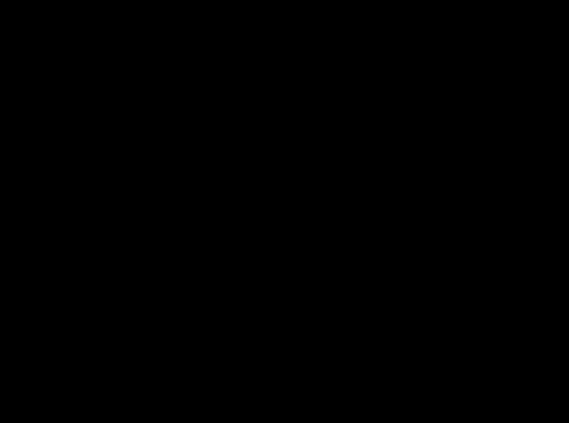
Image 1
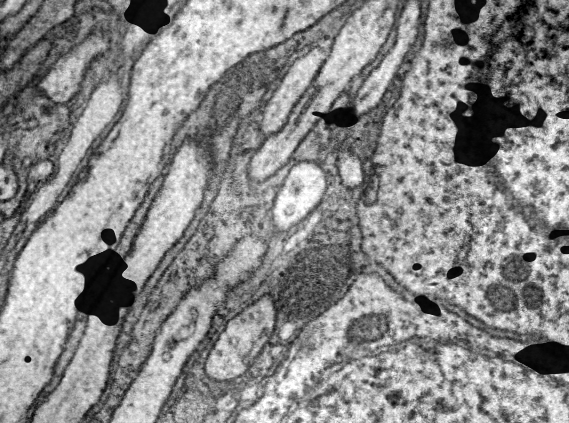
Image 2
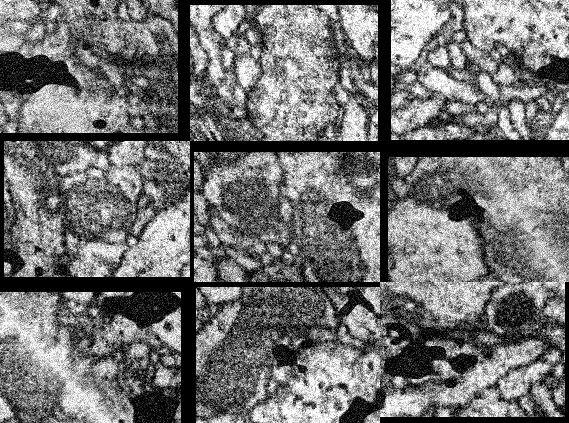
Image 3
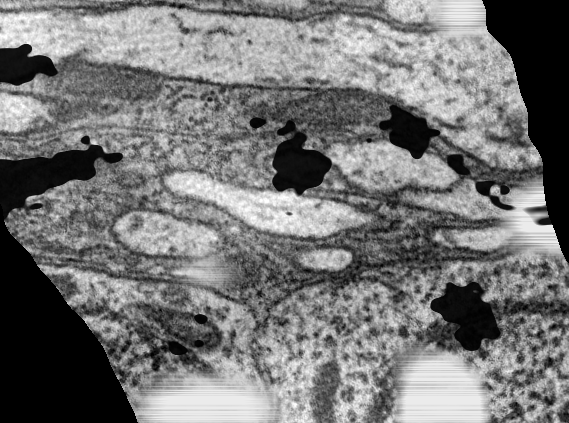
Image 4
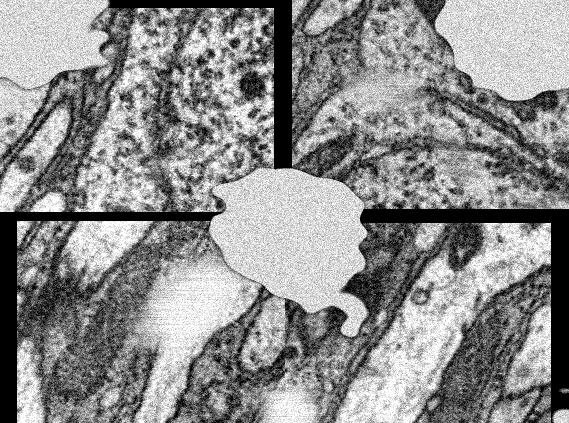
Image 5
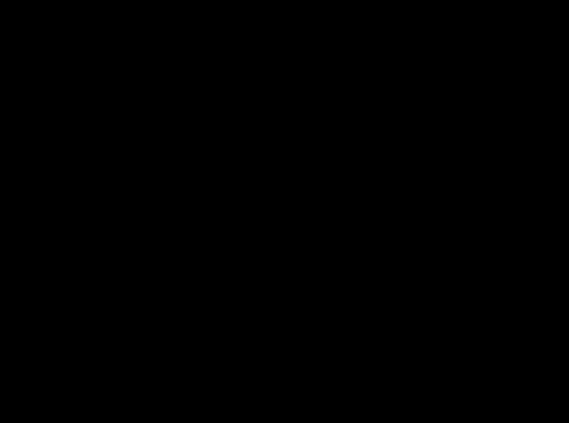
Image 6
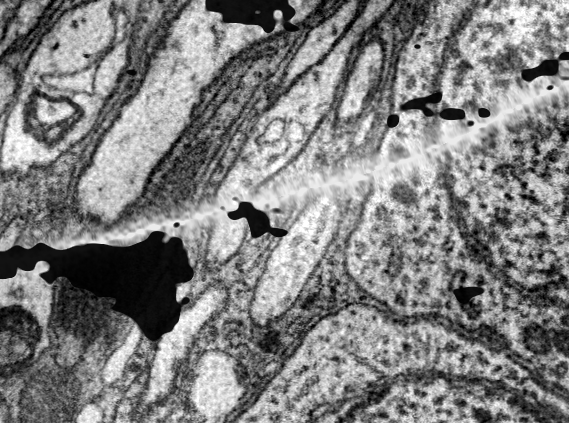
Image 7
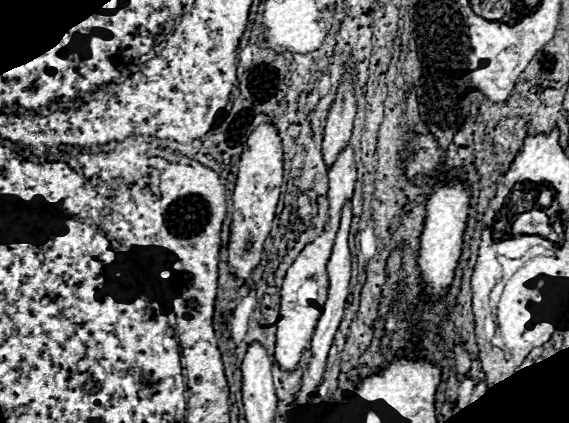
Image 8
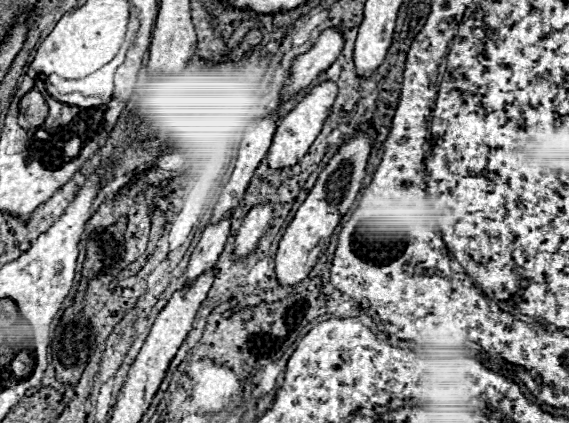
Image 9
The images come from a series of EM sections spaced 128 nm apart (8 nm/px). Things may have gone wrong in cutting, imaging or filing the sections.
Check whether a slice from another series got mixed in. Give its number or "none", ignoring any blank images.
3

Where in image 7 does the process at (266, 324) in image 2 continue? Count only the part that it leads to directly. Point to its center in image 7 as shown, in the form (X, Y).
(296, 260)

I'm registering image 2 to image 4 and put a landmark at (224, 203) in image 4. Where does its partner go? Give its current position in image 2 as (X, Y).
(248, 261)

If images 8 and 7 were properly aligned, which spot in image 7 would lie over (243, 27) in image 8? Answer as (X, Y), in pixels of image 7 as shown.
(265, 397)

